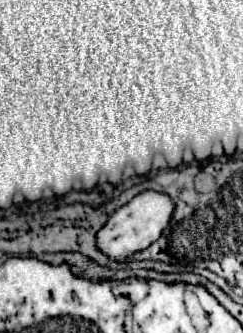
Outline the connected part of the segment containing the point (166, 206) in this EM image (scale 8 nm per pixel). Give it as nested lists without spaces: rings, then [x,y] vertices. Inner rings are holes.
[[[144,191],[110,215],[108,223],[96,233],[96,247],[106,257],[116,259],[116,261],[130,257],[138,251],[144,251],[162,235],[164,227],[168,225],[170,217],[172,217],[172,211],[174,211],[174,203],[170,201],[168,195],[162,195],[156,191]]]

